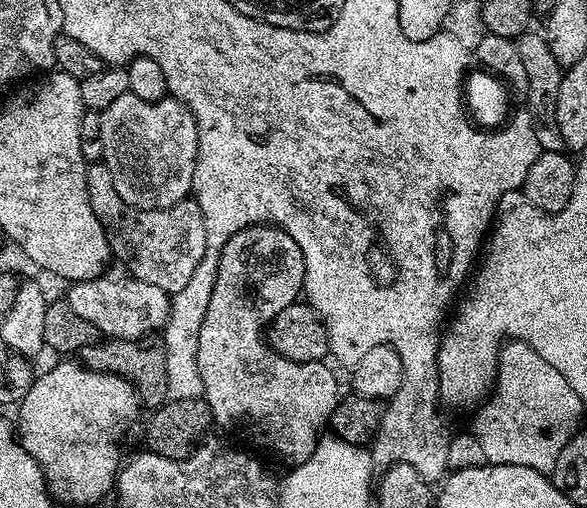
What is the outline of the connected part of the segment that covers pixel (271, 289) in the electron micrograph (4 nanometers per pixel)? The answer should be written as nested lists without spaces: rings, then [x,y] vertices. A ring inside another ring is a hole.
[[[256,223],[247,229],[239,229],[221,250],[215,289],[211,289],[211,302],[207,304],[207,314],[201,322],[197,350],[199,377],[203,377],[205,390],[203,398],[213,415],[213,423],[246,435],[255,446],[278,455],[288,465],[307,461],[307,457],[315,453],[318,438],[326,430],[339,398],[337,379],[331,368],[291,361],[270,349],[265,336],[270,321],[287,309],[287,305],[302,298],[304,285],[303,253],[282,227]]]

